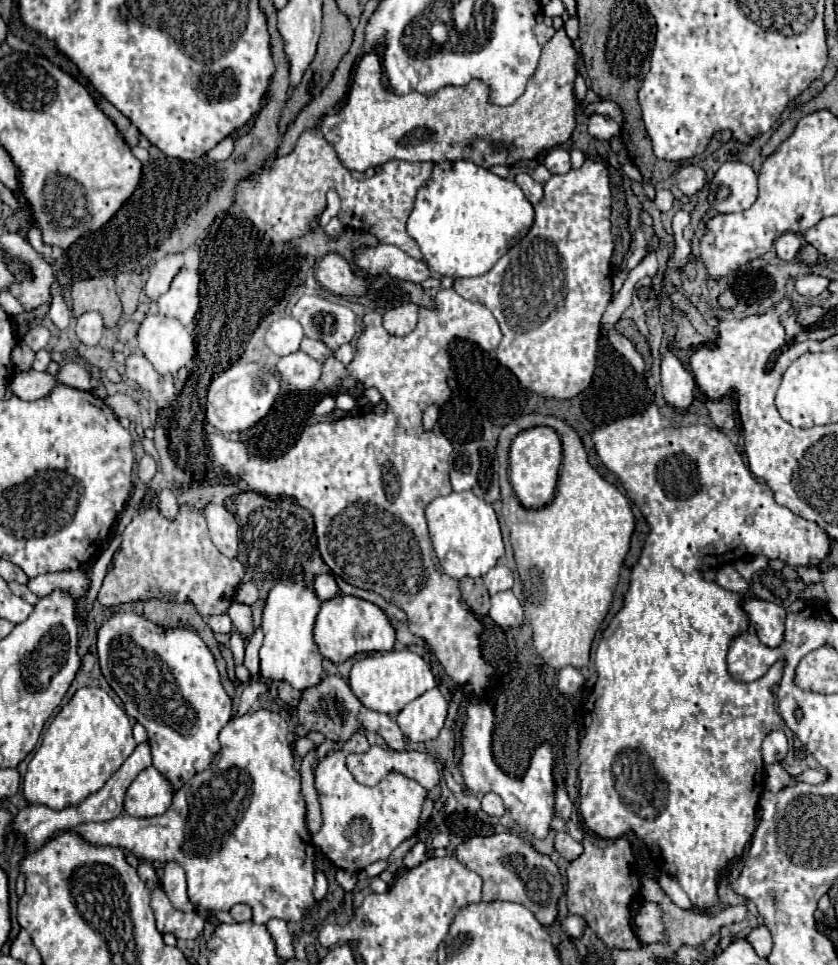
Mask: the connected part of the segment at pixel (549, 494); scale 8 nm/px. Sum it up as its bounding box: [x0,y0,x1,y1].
[509,426,559,508]

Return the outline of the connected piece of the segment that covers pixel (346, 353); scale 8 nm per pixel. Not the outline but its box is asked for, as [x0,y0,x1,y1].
[335,344,355,365]

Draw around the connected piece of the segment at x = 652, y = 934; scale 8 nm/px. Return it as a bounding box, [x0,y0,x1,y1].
[633,902,665,944]

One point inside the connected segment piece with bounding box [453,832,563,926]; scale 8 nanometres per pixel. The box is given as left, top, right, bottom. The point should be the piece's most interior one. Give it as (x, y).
(511, 868)

